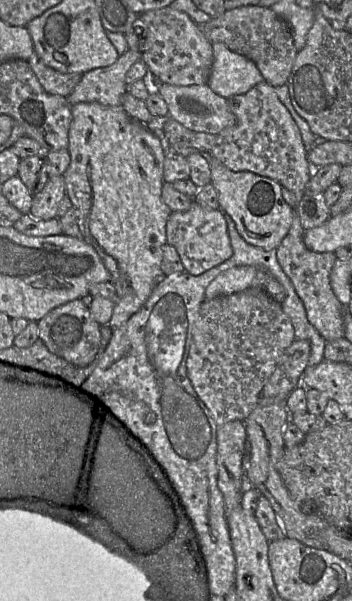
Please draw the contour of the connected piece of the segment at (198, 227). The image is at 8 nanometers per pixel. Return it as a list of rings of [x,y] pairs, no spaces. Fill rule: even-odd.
[[[193,200],[189,210],[172,212],[166,223],[167,244],[173,246],[191,275],[198,276],[223,263],[233,254],[222,210],[206,209]]]

